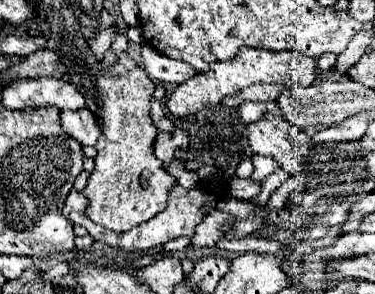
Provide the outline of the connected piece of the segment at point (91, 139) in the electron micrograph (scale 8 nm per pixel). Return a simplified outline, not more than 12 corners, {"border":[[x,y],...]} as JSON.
{"border":[[86,107],[62,111],[64,131],[82,145],[102,135],[96,115]]}

